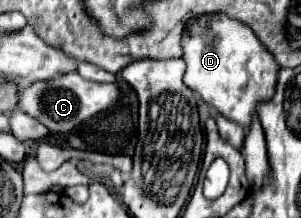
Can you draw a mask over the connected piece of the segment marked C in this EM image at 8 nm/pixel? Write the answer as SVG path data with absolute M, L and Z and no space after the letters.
M64 74L50 82L34 82L30 88L18 88L18 106L50 128L50 132L66 134L96 114L114 108L120 102L118 84L100 84L84 80L80 74Z

